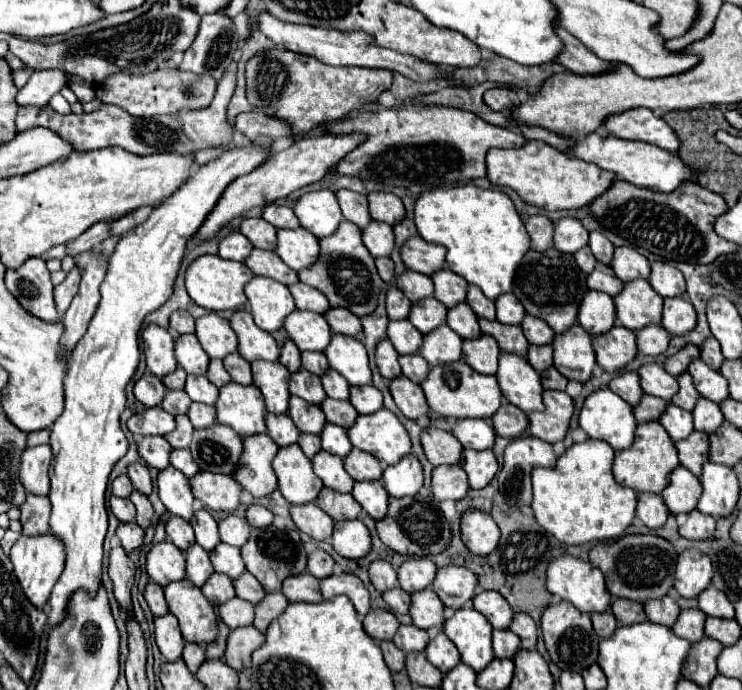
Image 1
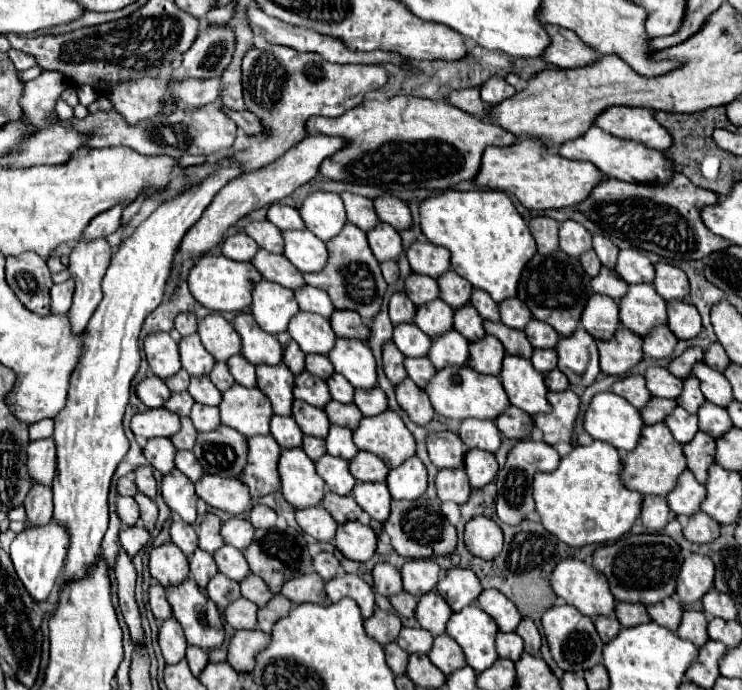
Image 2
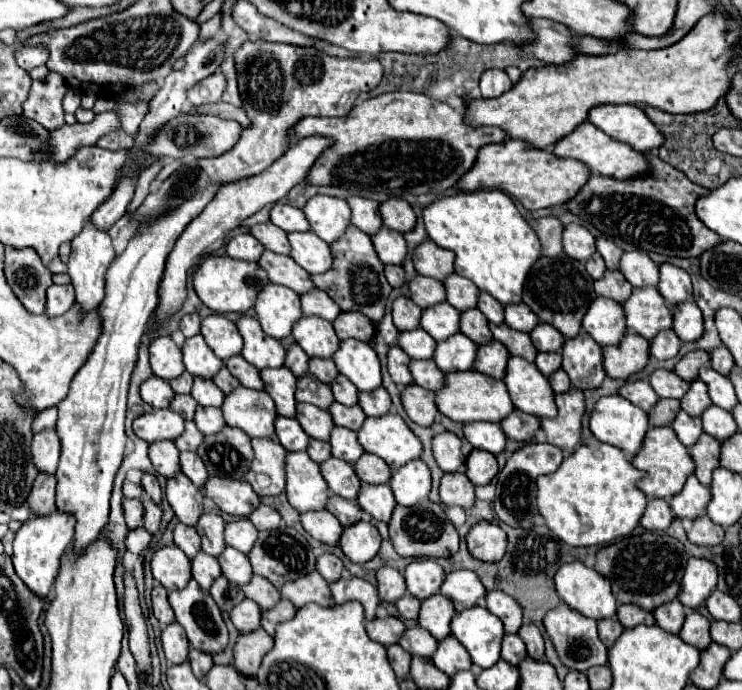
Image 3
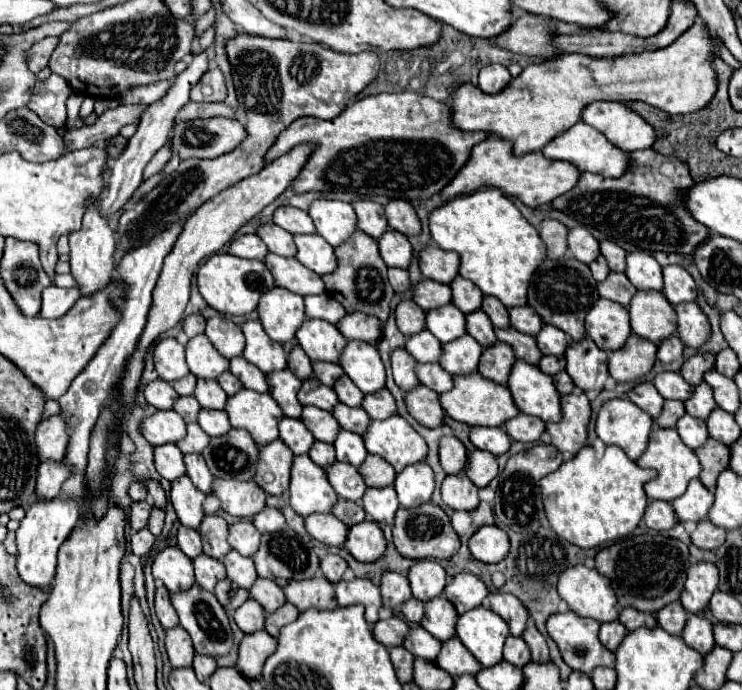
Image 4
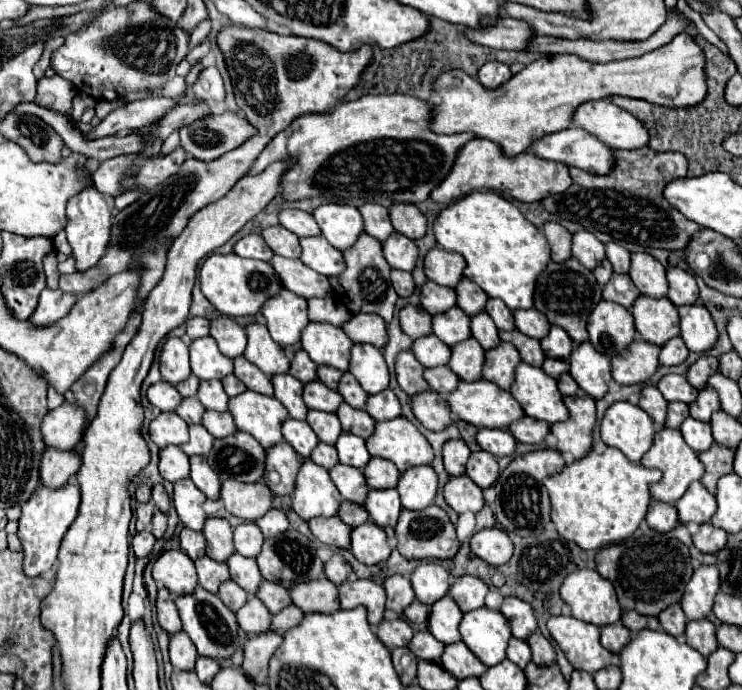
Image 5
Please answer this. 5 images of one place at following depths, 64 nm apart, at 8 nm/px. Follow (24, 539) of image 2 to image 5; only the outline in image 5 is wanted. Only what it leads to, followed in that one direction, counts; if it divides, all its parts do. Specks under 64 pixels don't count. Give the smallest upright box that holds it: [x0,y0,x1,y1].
[18,480,80,578]

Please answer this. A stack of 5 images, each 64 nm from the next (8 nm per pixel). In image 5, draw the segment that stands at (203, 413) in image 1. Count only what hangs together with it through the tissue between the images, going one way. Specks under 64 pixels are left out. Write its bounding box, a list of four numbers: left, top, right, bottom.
[202,412,236,438]

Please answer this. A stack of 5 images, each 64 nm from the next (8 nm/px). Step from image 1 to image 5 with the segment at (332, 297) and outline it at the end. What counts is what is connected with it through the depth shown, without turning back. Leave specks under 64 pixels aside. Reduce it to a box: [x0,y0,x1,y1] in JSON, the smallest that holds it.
[330,234,398,322]

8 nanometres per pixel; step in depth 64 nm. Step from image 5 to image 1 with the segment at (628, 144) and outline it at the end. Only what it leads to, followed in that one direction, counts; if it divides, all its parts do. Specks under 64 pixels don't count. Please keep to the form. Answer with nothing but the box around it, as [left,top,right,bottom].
[604,108,678,152]

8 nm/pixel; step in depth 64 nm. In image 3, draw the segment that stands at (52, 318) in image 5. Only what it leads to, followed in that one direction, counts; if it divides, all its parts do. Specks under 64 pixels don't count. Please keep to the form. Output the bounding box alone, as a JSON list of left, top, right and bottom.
[46,284,74,316]

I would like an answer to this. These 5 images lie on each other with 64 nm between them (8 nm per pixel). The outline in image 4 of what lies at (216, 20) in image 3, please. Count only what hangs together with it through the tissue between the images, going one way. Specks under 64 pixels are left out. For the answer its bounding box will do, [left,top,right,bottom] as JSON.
[196,26,214,52]

